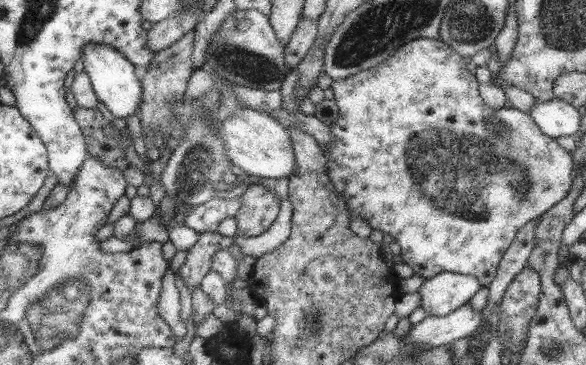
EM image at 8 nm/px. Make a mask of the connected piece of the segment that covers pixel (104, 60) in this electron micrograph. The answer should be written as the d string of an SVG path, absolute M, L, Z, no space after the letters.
M85 43L83 68L97 98L105 104L116 119L126 119L127 116L136 113L137 105L143 101L143 87L136 76L137 66L126 55L105 43Z

